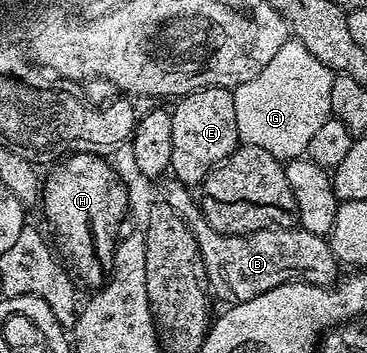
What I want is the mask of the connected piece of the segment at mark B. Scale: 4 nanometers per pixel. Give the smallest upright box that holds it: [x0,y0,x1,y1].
[160,176,340,303]

